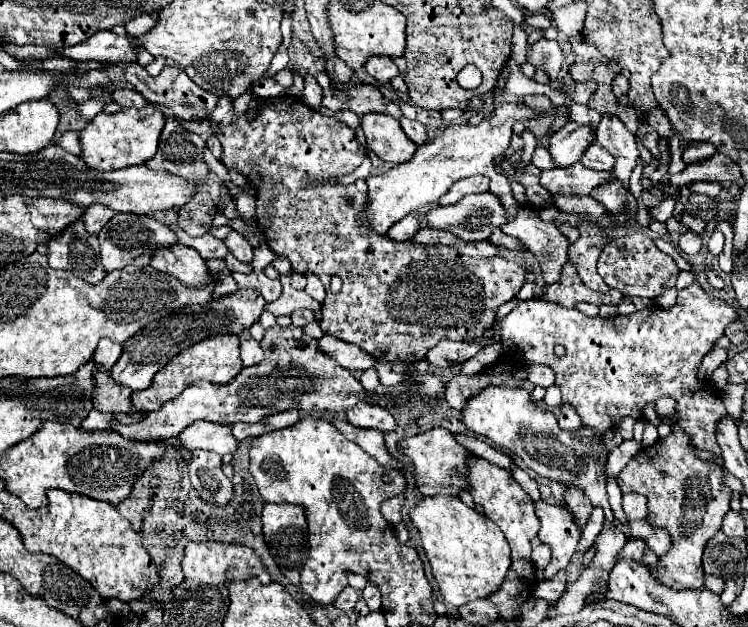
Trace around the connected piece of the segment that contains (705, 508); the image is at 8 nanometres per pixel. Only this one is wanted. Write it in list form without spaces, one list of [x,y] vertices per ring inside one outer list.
[[[671,427],[665,439],[659,439],[651,449],[641,449],[629,465],[617,475],[623,493],[641,493],[649,499],[649,521],[665,527],[673,537],[673,547],[661,559],[659,569],[651,573],[673,589],[701,589],[703,567],[701,555],[705,543],[721,531],[721,521],[729,511],[731,489],[723,483],[725,469],[713,461],[703,461],[695,455],[699,451],[689,443],[689,435],[681,427]]]

